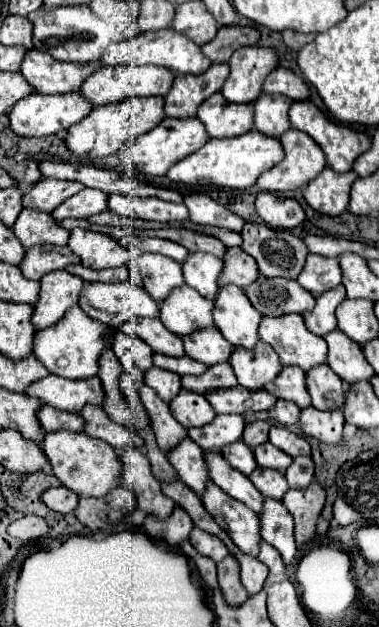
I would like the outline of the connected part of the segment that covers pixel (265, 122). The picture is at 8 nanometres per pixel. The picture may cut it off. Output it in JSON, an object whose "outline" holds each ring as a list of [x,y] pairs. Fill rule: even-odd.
{"outline":[[[261,93],[261,97],[253,101],[253,109],[255,109],[253,127],[263,135],[281,137],[281,133],[285,133],[291,127],[287,119],[289,107],[291,107],[289,97]]]}

